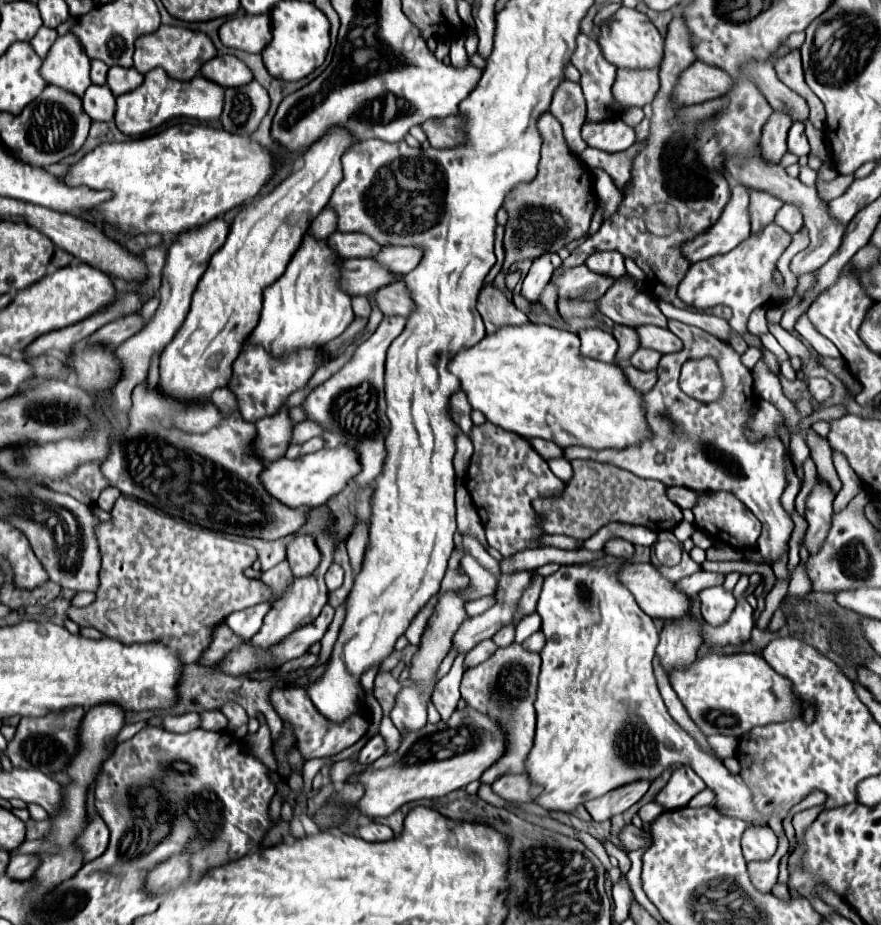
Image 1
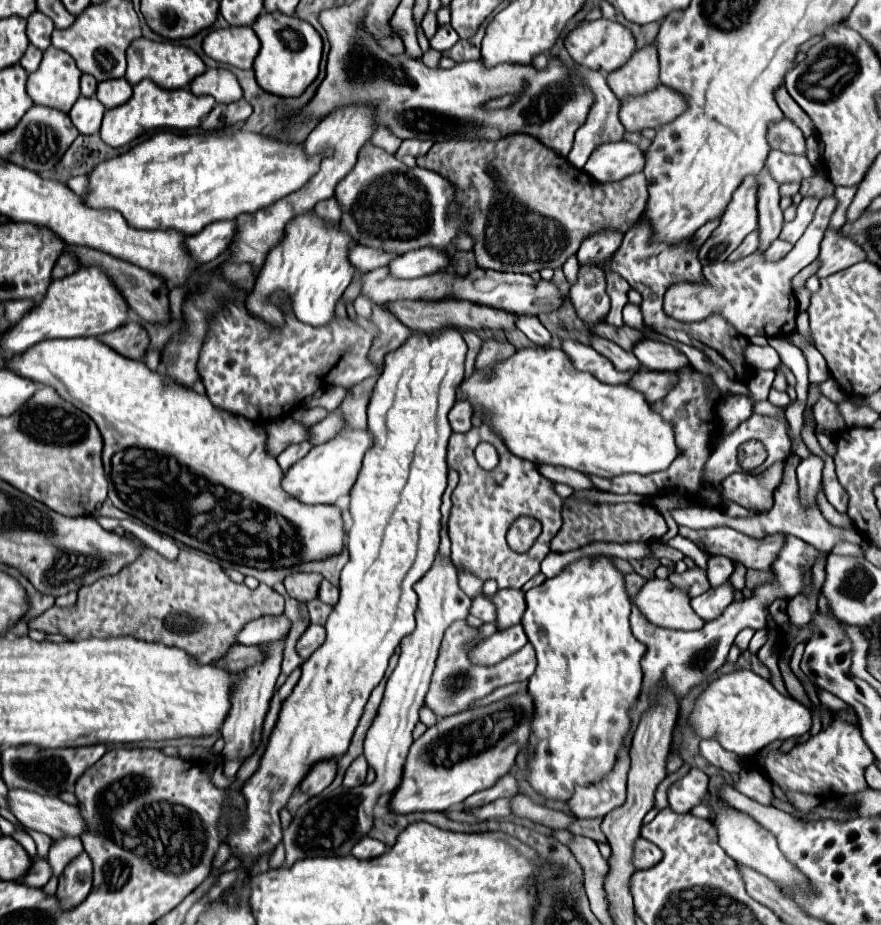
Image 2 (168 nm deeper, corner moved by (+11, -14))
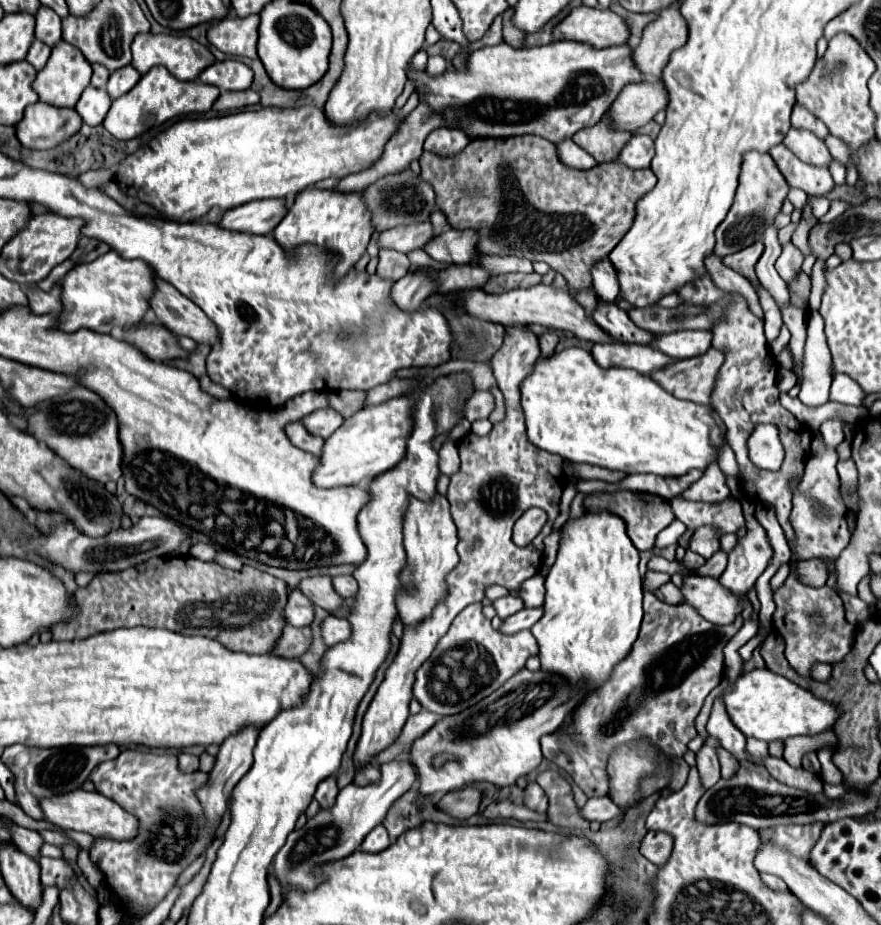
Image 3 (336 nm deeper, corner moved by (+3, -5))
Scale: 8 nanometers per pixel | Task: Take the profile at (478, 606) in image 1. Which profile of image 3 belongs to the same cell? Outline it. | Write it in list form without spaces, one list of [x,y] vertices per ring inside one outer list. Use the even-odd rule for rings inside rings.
[[[507,595],[507,597],[495,599],[491,605],[495,607],[495,611],[497,611],[497,615],[499,615],[501,619],[507,619],[509,615],[517,613],[519,609],[523,609],[523,601],[521,601],[517,595]]]

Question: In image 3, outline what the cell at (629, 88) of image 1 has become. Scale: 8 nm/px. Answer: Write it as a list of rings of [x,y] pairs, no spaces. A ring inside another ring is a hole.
[[[663,9],[655,21],[643,29],[639,45],[631,51],[635,67],[647,79],[661,79],[671,51],[687,41],[687,23],[677,9]]]

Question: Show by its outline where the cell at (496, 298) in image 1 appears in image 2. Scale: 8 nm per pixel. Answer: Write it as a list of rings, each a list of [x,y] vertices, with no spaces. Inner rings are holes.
[[[487,340],[487,342],[483,342],[475,368],[487,368],[487,364],[495,364],[495,360],[507,360],[507,356],[511,356],[511,354],[515,354],[515,346],[511,342]]]

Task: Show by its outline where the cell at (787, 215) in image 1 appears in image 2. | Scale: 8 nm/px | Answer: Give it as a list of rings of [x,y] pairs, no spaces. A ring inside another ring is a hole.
[[[775,240],[773,244],[771,244],[771,248],[765,252],[765,256],[767,256],[767,260],[781,260],[787,252],[791,252],[791,244],[789,242],[783,242],[783,240]]]

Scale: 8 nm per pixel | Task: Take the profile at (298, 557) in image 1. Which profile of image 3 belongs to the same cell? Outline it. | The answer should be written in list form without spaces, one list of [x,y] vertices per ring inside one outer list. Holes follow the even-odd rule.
[[[317,575],[317,577],[307,577],[299,583],[299,589],[303,595],[307,595],[315,605],[323,607],[325,611],[333,611],[341,605],[341,597],[335,593],[331,587],[331,577],[327,575]]]

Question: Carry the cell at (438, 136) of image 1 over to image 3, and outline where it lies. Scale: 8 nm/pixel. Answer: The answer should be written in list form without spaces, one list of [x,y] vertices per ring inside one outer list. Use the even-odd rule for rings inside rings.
[[[521,135],[521,137],[507,137],[507,139],[471,139],[469,145],[455,153],[455,155],[449,155],[449,157],[441,157],[441,155],[435,155],[431,151],[423,151],[421,155],[421,175],[423,179],[427,179],[433,187],[435,187],[435,193],[437,193],[437,205],[441,207],[441,211],[447,215],[449,219],[449,225],[453,229],[473,229],[477,231],[479,235],[479,243],[477,243],[477,251],[479,253],[485,253],[485,255],[515,255],[515,257],[523,257],[523,259],[529,259],[529,261],[545,261],[547,265],[551,265],[551,269],[555,269],[557,273],[561,273],[569,287],[571,289],[579,289],[579,287],[587,287],[591,285],[591,273],[589,273],[589,267],[591,263],[603,259],[603,255],[607,255],[609,251],[613,251],[613,247],[619,243],[619,239],[623,239],[623,235],[631,229],[633,221],[635,221],[635,205],[637,201],[649,193],[655,183],[657,183],[657,177],[651,169],[629,169],[629,167],[623,167],[621,163],[601,163],[593,169],[587,169],[587,171],[581,171],[581,169],[575,169],[575,167],[569,167],[565,165],[559,155],[557,155],[557,147],[553,143],[549,143],[547,139],[543,137],[537,137],[537,135]]]

